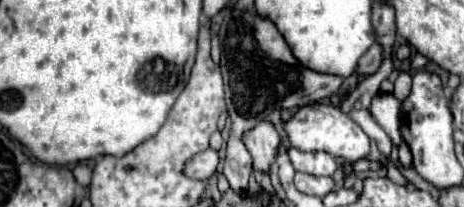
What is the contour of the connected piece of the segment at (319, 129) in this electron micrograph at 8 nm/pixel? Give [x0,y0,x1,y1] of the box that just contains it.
[284,104,370,162]

